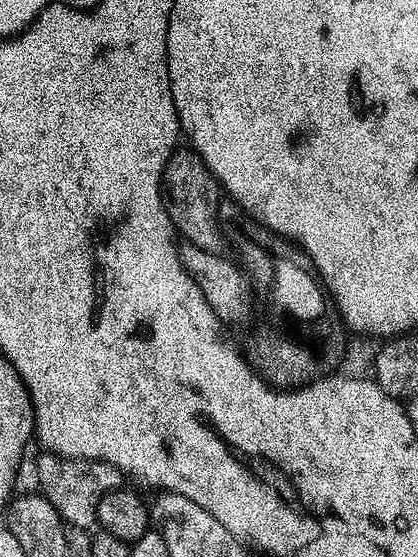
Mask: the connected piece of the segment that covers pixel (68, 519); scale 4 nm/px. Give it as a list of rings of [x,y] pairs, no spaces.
[[[46,452],[38,460],[38,484],[41,495],[45,496],[48,502],[52,502],[52,506],[60,514],[63,525],[71,529],[93,529],[98,523],[100,498],[123,487],[124,477],[120,469],[108,462],[75,460],[66,454],[57,456],[54,452]]]

